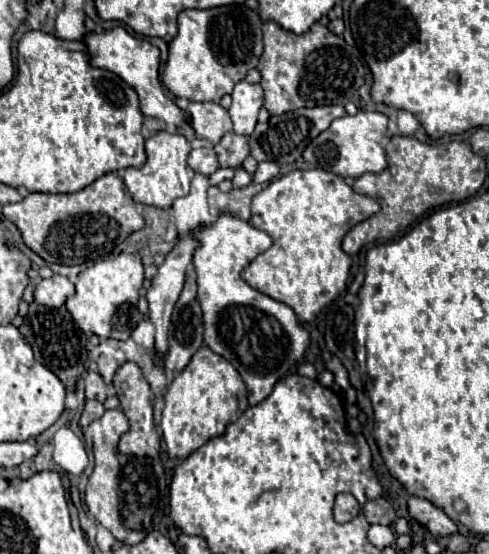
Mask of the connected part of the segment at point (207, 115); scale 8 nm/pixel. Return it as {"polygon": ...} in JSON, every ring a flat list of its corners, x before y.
{"polygon":[[191,102,187,114,191,116,193,130,213,144,217,144,223,134,233,130,227,110,223,110,217,102]]}

